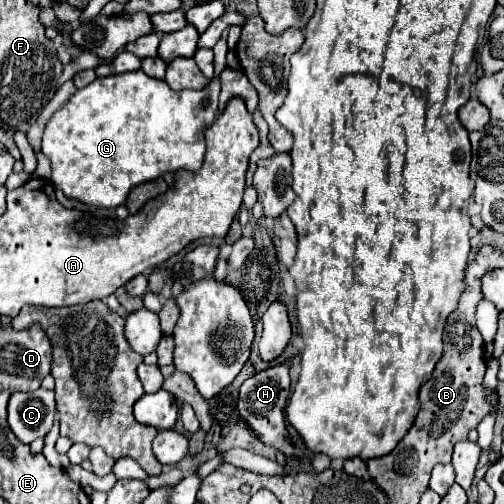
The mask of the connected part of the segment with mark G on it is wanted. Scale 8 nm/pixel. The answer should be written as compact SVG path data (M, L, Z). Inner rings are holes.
M140 70L138 72L126 72L126 74L114 74L114 76L104 76L104 78L96 78L94 82L90 82L86 88L82 90L76 90L70 100L52 114L52 118L48 120L46 128L44 128L44 136L42 136L42 154L46 154L46 158L50 160L50 166L52 166L52 184L56 190L62 190L66 198L70 200L78 200L82 204L88 204L88 206L94 206L94 208L116 208L120 204L126 202L126 196L130 192L130 188L138 186L138 184L144 184L144 182L150 182L154 178L160 178L164 176L166 172L176 172L180 168L186 168L186 170L198 170L202 166L202 160L204 160L204 138L202 138L202 130L206 126L212 124L212 120L218 116L218 94L220 94L220 80L210 80L210 84L204 88L204 90L170 90L170 86L166 86L164 80L156 80L156 78L150 78L146 74L142 74Z

